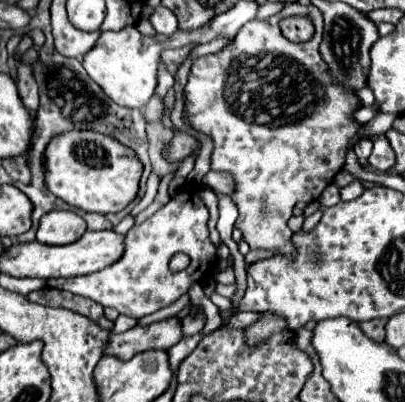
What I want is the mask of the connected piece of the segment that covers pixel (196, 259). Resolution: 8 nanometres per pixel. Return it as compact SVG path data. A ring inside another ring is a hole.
M188 182L188 186L172 196L170 202L162 206L156 214L128 230L126 252L116 264L86 276L50 278L48 286L90 298L102 306L116 308L120 314L142 318L176 302L182 294L188 292L192 282L202 282L210 276L210 270L216 266L218 258L217 248L208 238L206 224L208 208L200 198L200 188L194 186L194 182ZM178 252L190 256L190 266L182 272L172 272L168 268L168 262Z

